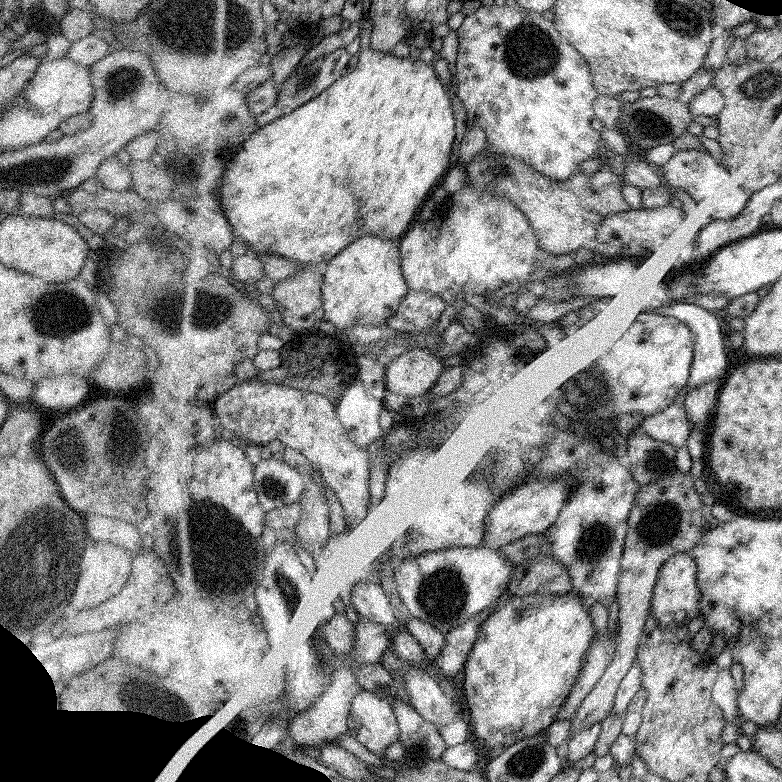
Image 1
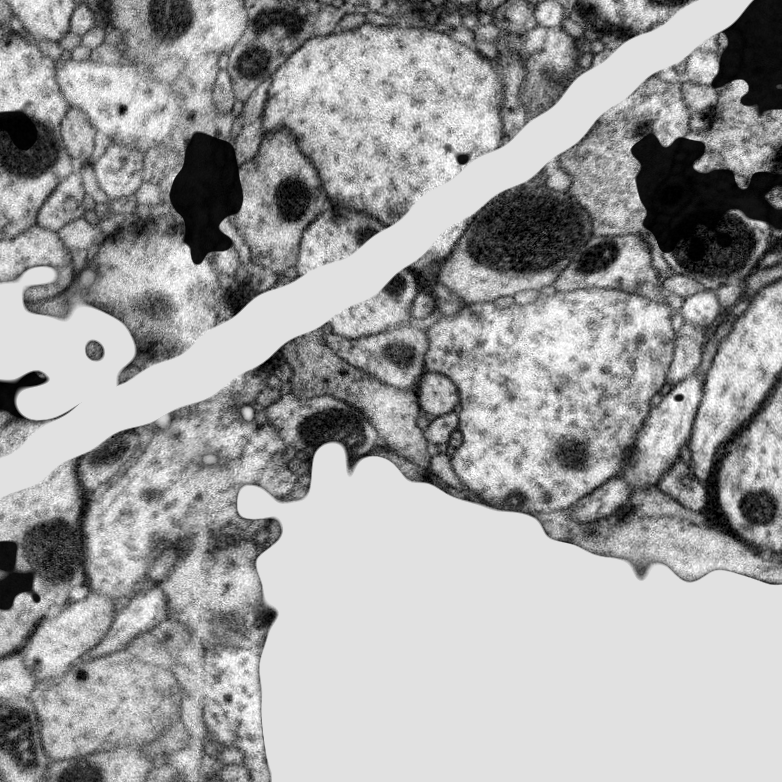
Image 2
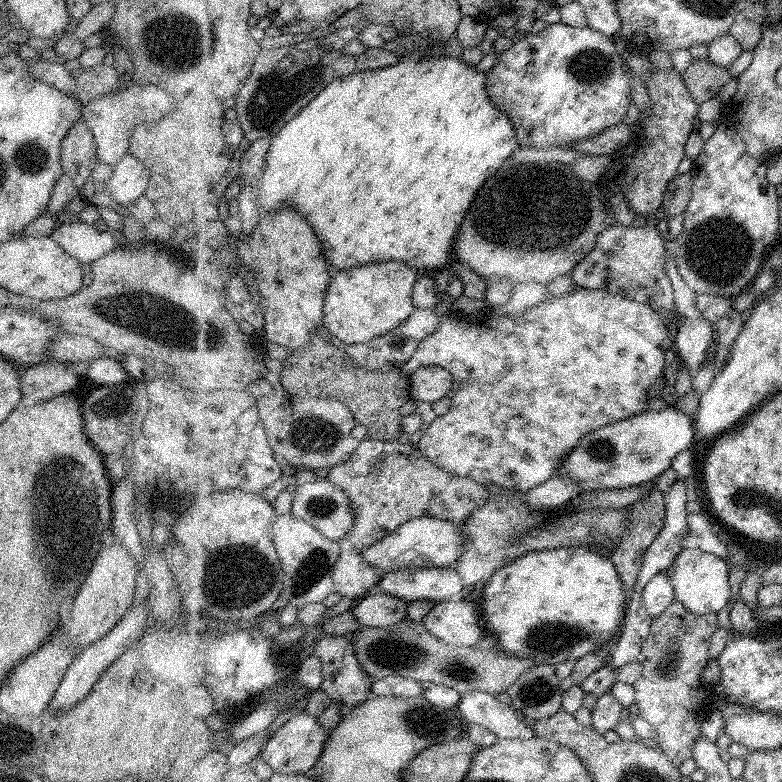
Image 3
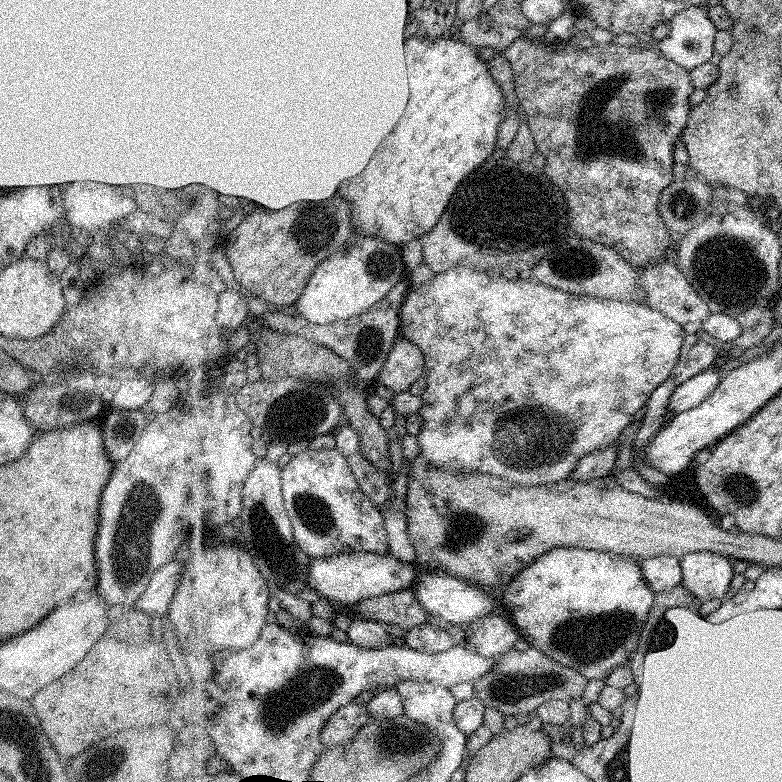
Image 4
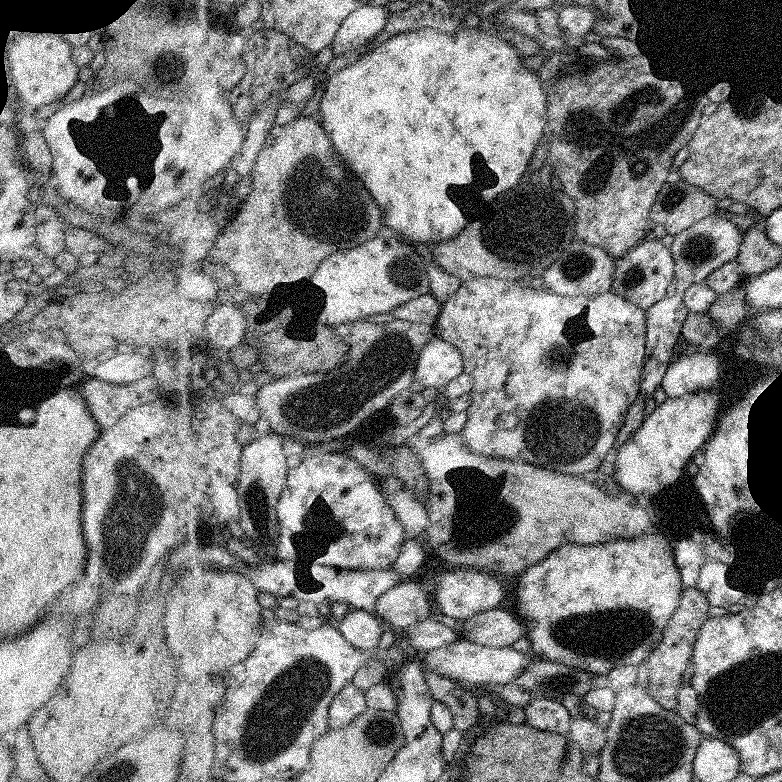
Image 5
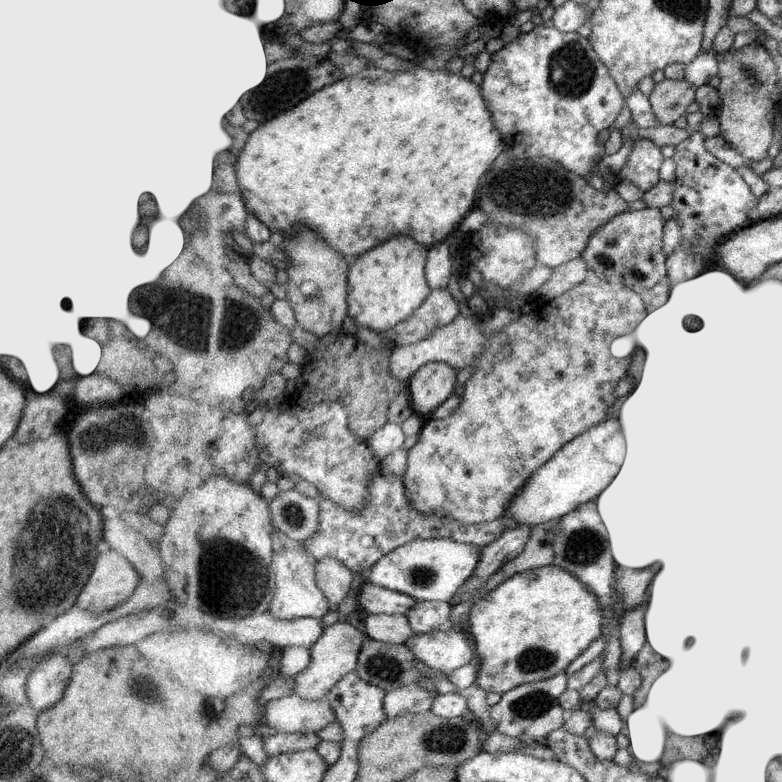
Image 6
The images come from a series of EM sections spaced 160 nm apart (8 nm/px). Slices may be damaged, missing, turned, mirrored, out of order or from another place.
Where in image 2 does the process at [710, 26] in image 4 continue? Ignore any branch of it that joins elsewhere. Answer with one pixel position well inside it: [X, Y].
[704, 67]

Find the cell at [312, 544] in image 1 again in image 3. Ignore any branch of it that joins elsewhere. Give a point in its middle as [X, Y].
[355, 579]

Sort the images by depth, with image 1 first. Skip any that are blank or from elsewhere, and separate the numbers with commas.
1, 6, 3, 2, 4, 5

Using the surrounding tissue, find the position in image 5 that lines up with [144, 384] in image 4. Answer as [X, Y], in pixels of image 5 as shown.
[120, 371]

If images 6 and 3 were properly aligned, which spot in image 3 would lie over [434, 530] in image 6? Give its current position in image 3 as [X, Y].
[448, 501]

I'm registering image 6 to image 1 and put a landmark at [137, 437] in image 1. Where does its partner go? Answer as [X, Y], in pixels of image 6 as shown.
[155, 444]

